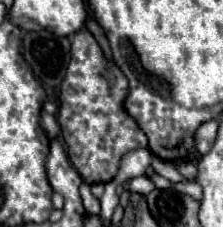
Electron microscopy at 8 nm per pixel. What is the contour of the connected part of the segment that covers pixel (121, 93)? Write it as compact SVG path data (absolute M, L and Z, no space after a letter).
M82 28L78 34L72 36L72 60L68 64L66 80L60 88L60 110L62 110L62 136L68 146L68 156L82 176L86 184L96 182L110 182L120 166L120 160L134 148L148 148L146 134L138 128L138 122L124 110L122 102L128 96L128 80L122 74L122 70L116 66L116 62L106 60L102 54L102 48L94 40L94 36Z

